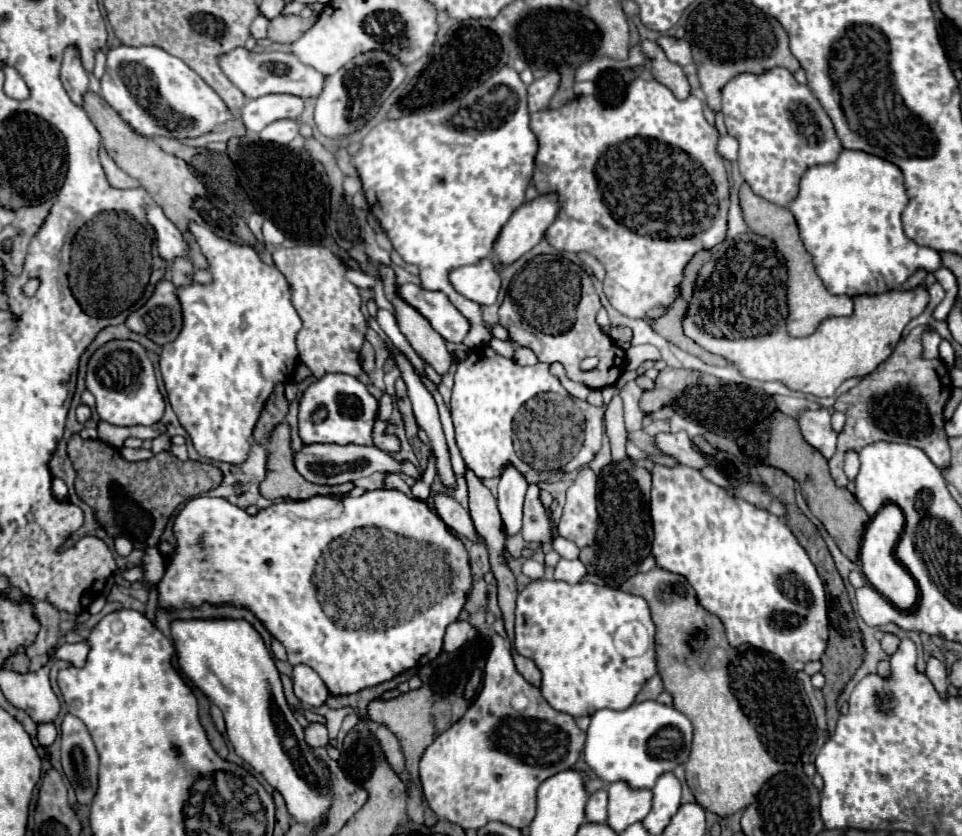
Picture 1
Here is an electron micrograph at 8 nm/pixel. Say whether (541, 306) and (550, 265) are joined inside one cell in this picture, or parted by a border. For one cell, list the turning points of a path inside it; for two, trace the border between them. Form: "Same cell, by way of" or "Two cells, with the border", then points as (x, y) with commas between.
Same cell, by way of (547, 285)

